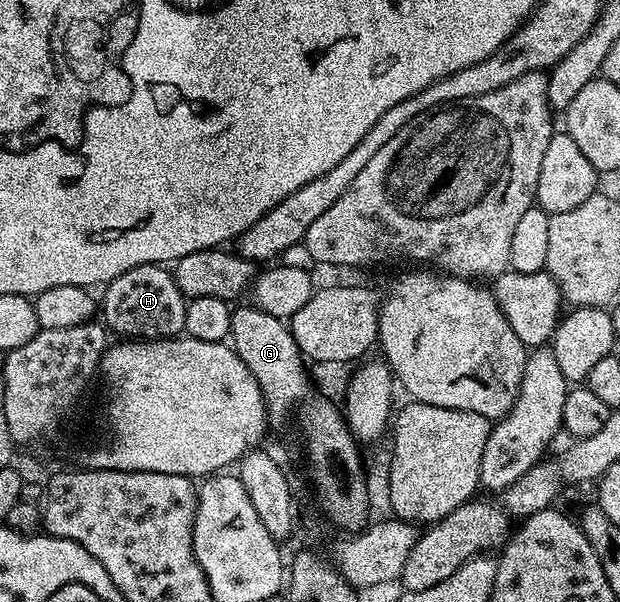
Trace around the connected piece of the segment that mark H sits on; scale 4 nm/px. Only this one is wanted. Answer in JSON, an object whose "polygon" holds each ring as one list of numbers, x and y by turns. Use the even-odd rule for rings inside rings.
{"polygon":[[159,263,138,265,122,277,114,277,103,288,102,323,116,337,135,337,137,340,176,337,183,332,186,321,186,300,178,289,171,270]]}

